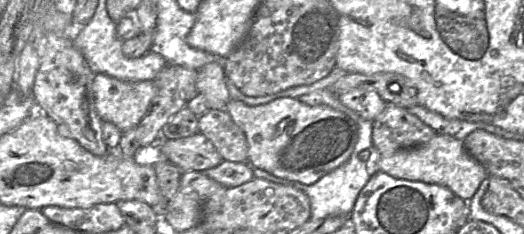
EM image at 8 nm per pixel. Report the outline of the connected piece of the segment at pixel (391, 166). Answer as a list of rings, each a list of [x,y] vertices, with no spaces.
[[[437,133],[424,144],[398,150],[391,156],[380,156],[378,169],[397,179],[445,186],[466,202],[472,198],[481,182],[489,176],[485,167],[467,152],[462,140],[444,133]]]

